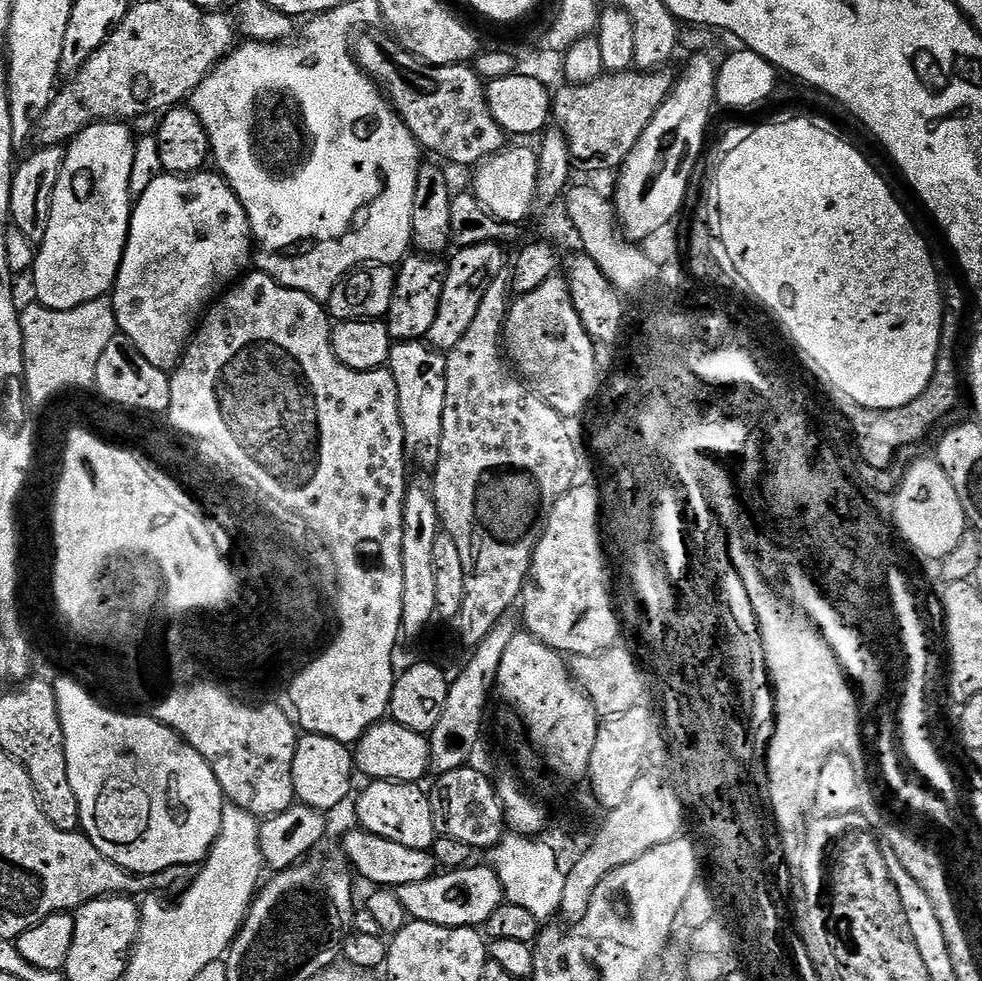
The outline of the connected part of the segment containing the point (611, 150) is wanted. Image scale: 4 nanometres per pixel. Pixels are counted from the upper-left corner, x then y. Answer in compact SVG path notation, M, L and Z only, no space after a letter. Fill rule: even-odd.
M668 70L610 72L589 84L565 83L564 89L555 93L551 115L568 139L573 161L592 172L619 169L672 91L673 83L674 76Z

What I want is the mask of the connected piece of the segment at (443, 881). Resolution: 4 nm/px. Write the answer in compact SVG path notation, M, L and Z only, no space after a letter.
M472 867L444 870L426 878L426 882L406 882L406 886L395 889L398 902L406 906L412 920L430 922L434 926L479 929L487 925L490 914L494 914L505 899L502 882L492 867Z

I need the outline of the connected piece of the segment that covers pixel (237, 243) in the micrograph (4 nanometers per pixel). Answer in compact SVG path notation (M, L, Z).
M205 170L193 176L161 174L146 186L132 210L128 245L110 293L117 329L142 350L142 358L171 373L184 355L206 309L225 289L241 279L243 268L250 264L253 256L254 241L248 215L219 171Z

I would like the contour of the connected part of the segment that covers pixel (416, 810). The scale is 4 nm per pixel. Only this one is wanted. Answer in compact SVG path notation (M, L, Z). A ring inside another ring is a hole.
M373 780L355 797L355 823L378 838L390 838L390 842L402 842L402 846L431 849L437 834L434 814L430 810L429 793L420 789L419 783L403 784L401 780Z

